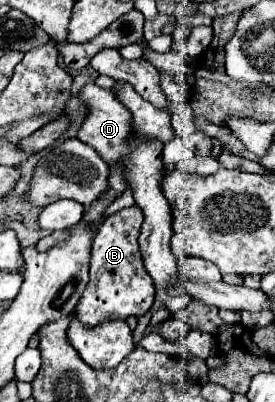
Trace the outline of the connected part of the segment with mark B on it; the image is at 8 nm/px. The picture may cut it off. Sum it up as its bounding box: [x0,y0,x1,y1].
[74,206,154,326]

